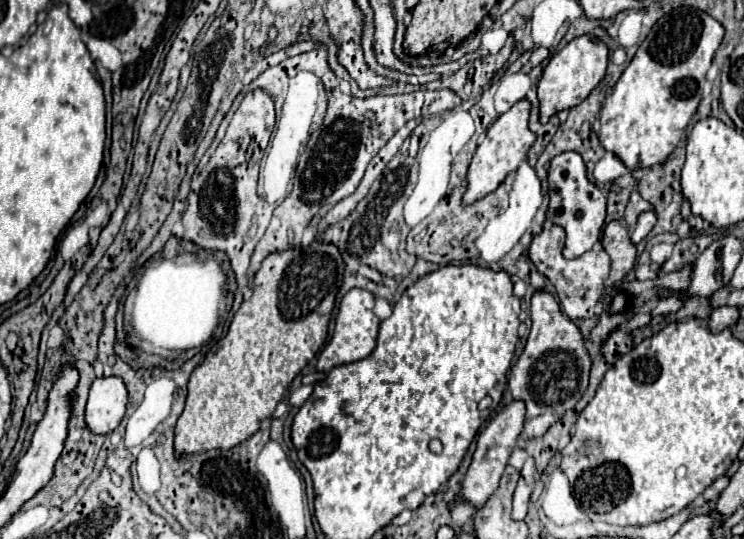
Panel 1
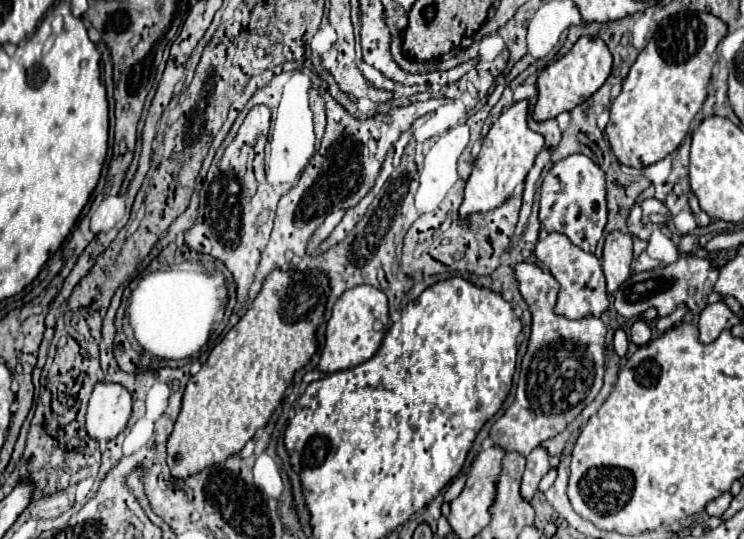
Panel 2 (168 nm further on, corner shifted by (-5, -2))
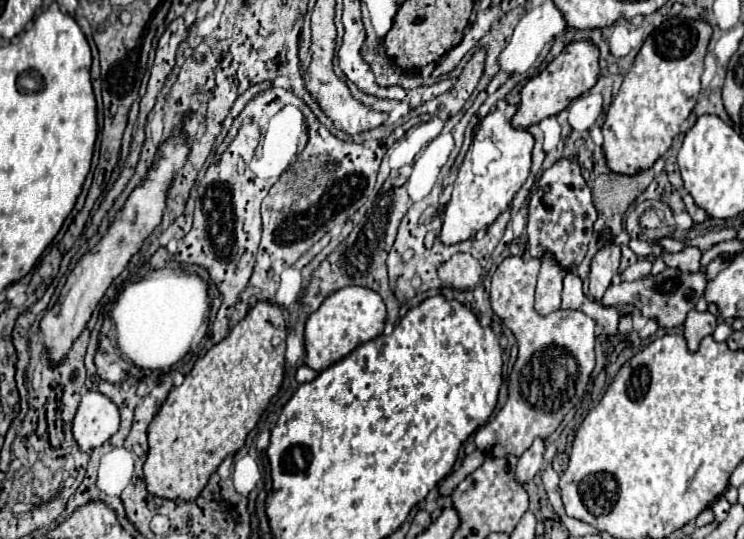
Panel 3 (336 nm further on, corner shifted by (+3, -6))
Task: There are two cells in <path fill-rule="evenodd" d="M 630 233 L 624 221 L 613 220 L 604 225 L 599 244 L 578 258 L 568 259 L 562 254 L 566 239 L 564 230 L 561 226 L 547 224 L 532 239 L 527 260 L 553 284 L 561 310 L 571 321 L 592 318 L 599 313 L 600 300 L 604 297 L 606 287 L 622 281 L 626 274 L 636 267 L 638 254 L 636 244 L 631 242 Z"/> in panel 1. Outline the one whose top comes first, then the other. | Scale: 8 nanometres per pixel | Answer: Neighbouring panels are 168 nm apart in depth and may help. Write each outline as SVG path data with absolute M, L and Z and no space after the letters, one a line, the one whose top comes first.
M613 220L602 229L599 244L611 258L611 267L606 278L607 286L622 281L626 274L636 267L638 254L636 244L631 242L630 233L622 220Z
M547 224L532 239L527 251L527 260L553 284L561 310L571 321L595 317L599 313L600 300L604 297L607 287L606 278L609 275L611 258L600 244L596 244L578 258L565 258L562 254L565 239L566 235L561 226Z

